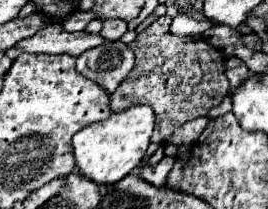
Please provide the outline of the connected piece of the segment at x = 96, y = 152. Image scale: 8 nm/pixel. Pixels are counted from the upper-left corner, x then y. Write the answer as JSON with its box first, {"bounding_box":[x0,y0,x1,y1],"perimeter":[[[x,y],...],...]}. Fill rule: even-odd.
{"bounding_box":[73,105,155,183],"perimeter":[[[135,105],[121,113],[111,113],[109,119],[83,127],[73,137],[75,161],[79,171],[95,183],[117,183],[141,165],[141,159],[149,147],[149,139],[155,125],[155,113],[149,105]]]}

